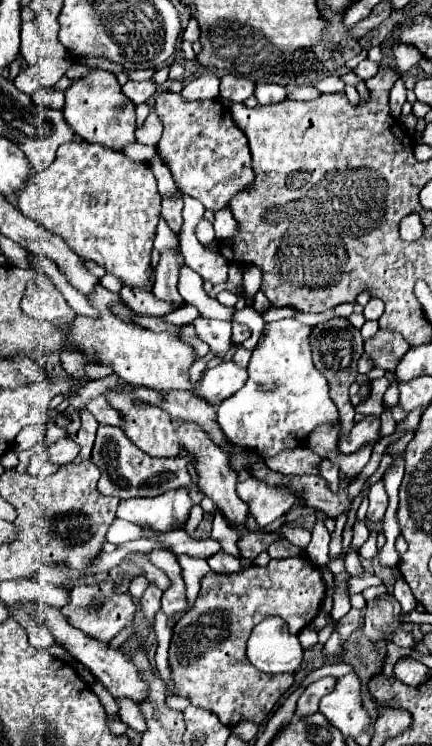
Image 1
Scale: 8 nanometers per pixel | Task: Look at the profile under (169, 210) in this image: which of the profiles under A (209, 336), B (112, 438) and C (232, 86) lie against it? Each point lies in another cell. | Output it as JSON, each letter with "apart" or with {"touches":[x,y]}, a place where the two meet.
{"A":"apart","B":"apart","C":"apart"}

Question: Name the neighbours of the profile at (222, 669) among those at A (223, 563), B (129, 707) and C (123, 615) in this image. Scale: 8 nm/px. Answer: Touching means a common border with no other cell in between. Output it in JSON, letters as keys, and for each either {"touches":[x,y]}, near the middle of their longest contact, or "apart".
{"A":{"touches":[225,573]},"B":"apart","C":"apart"}

